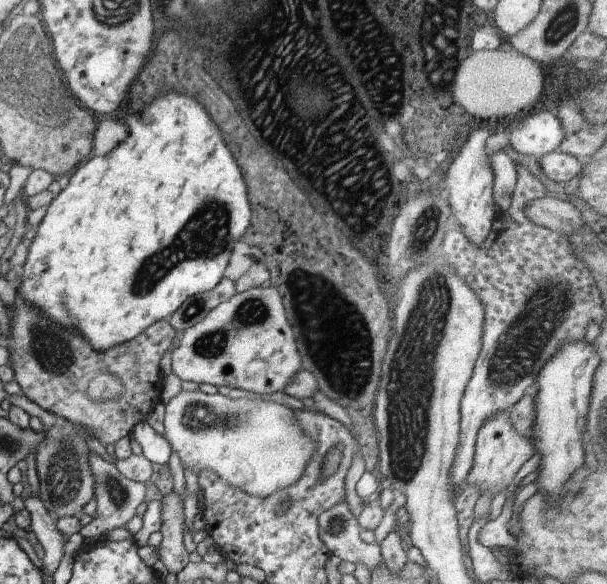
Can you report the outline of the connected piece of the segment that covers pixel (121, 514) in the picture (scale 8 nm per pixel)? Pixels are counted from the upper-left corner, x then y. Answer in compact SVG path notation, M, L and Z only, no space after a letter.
M94 452L87 458L87 464L93 472L95 478L95 497L97 498L97 518L84 526L80 533L84 538L93 536L106 536L107 532L115 530L115 528L123 528L125 524L136 516L137 506L145 500L147 494L146 483L133 482L126 476L123 476L112 462L107 462Z

